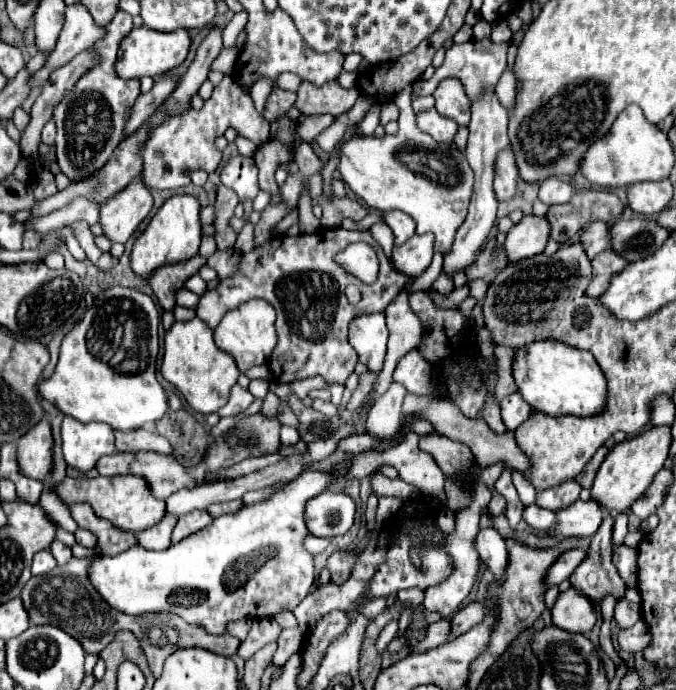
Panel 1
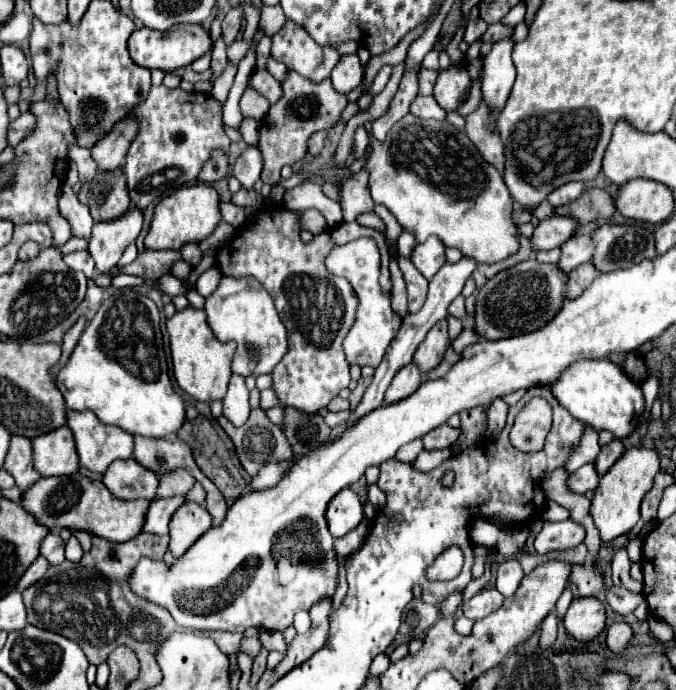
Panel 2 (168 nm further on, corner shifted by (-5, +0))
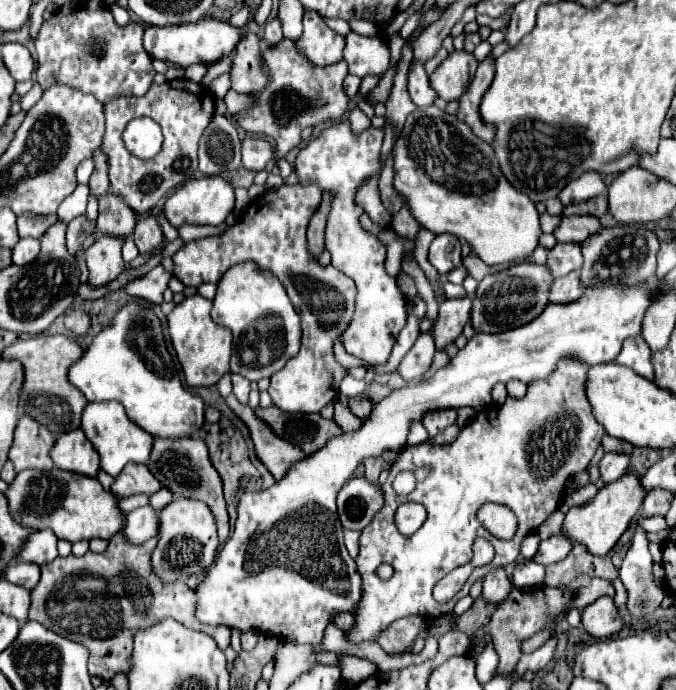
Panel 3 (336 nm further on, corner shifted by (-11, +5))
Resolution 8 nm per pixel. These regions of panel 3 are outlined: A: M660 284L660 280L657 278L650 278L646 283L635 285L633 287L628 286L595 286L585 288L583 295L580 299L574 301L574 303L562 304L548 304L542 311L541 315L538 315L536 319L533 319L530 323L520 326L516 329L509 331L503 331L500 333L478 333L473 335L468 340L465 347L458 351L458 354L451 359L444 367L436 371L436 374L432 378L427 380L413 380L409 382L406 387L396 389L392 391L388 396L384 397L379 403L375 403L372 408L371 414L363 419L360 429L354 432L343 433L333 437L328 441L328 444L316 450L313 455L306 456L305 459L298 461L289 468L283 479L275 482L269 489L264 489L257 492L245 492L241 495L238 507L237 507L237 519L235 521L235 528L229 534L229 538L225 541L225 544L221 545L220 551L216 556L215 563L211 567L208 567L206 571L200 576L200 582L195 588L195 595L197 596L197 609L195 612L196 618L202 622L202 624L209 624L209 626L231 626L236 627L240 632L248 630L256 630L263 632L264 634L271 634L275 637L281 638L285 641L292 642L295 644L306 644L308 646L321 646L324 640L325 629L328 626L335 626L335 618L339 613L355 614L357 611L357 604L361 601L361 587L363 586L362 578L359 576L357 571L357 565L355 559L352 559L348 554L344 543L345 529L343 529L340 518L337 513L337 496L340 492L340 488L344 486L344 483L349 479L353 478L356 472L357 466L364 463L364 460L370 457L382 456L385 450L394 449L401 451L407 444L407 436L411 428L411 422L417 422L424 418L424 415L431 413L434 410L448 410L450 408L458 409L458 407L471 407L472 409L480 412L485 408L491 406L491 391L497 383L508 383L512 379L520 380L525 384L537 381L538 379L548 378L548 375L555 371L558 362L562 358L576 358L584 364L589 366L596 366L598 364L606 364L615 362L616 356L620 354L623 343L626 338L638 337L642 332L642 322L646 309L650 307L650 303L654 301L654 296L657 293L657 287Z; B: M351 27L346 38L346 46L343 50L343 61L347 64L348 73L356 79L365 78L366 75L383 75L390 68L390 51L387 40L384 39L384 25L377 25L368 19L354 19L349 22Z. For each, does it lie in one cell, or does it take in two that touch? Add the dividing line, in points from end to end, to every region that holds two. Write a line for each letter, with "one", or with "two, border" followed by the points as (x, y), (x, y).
A: one
B: two, border (378, 25), (376, 32), (372, 36), (351, 31)

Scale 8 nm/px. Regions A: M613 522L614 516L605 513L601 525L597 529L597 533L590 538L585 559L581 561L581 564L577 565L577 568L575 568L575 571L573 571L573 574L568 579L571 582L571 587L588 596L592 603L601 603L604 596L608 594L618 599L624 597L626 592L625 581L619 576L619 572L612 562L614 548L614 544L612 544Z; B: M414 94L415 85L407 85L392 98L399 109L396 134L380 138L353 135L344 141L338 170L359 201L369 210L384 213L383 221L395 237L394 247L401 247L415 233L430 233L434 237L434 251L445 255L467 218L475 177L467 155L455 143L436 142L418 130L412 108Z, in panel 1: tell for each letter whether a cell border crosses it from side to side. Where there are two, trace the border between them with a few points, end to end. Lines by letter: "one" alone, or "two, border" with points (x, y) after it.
A: one
B: two, border (384, 213), (390, 209), (401, 209), (415, 222), (416, 232)

